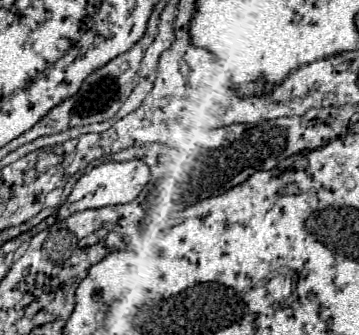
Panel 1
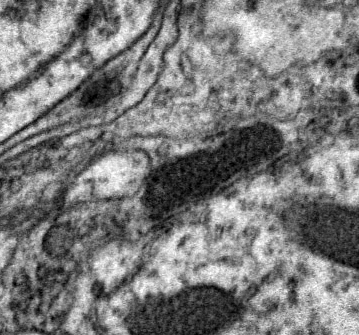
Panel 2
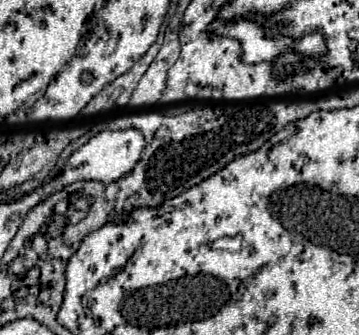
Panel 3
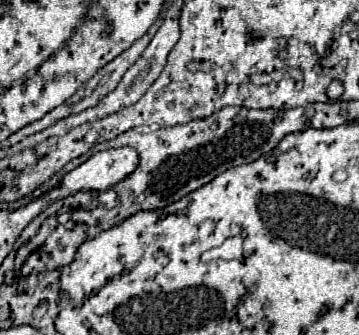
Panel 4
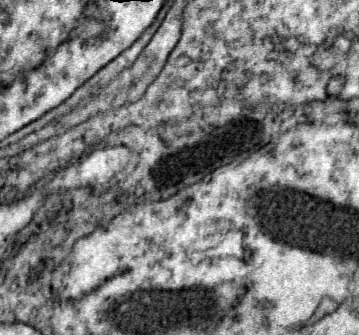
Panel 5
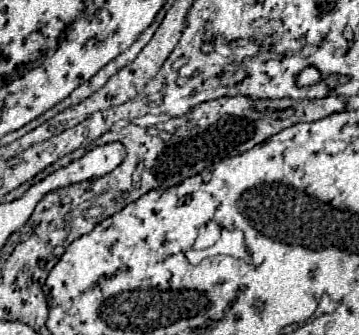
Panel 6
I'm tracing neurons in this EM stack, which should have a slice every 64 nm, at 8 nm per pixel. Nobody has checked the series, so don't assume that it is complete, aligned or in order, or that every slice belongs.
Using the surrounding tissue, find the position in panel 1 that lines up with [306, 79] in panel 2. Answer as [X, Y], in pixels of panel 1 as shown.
[308, 74]

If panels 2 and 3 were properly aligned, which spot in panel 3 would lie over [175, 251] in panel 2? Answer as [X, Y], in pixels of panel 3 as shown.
[174, 240]

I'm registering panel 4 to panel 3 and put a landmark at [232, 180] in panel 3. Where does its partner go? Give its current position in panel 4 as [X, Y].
[233, 192]

